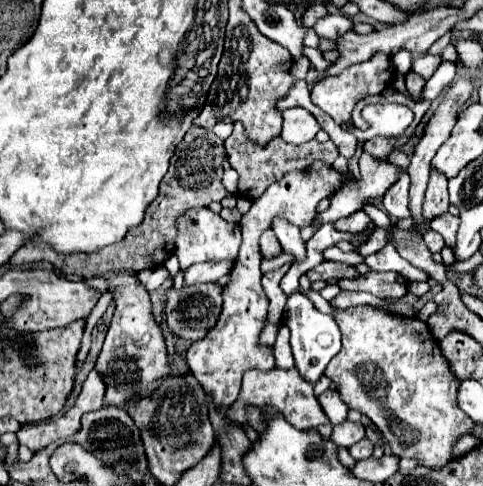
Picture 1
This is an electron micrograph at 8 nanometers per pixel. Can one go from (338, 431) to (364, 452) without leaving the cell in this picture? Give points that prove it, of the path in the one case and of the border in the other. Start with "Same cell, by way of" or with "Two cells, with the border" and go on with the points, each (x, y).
Two cells, with the border (348, 449), (351, 446), (353, 446), (353, 444), (356, 444), (357, 442), (359, 442), (359, 440), (362, 440), (365, 437)

